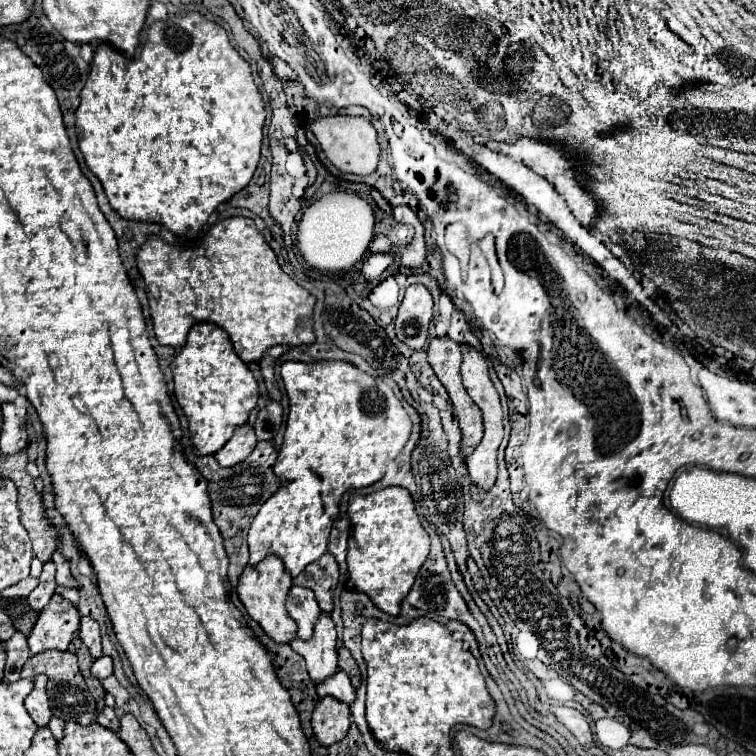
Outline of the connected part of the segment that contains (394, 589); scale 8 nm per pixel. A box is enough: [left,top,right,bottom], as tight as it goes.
[347,487,429,615]

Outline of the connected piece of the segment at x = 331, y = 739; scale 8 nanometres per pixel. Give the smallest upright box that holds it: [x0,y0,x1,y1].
[313,697,351,747]

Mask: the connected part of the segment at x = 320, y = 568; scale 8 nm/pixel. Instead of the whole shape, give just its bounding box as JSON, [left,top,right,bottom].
[293,553,339,611]

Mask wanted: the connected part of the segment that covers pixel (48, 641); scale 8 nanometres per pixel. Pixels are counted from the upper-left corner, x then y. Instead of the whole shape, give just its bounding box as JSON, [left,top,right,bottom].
[27,595,79,653]

